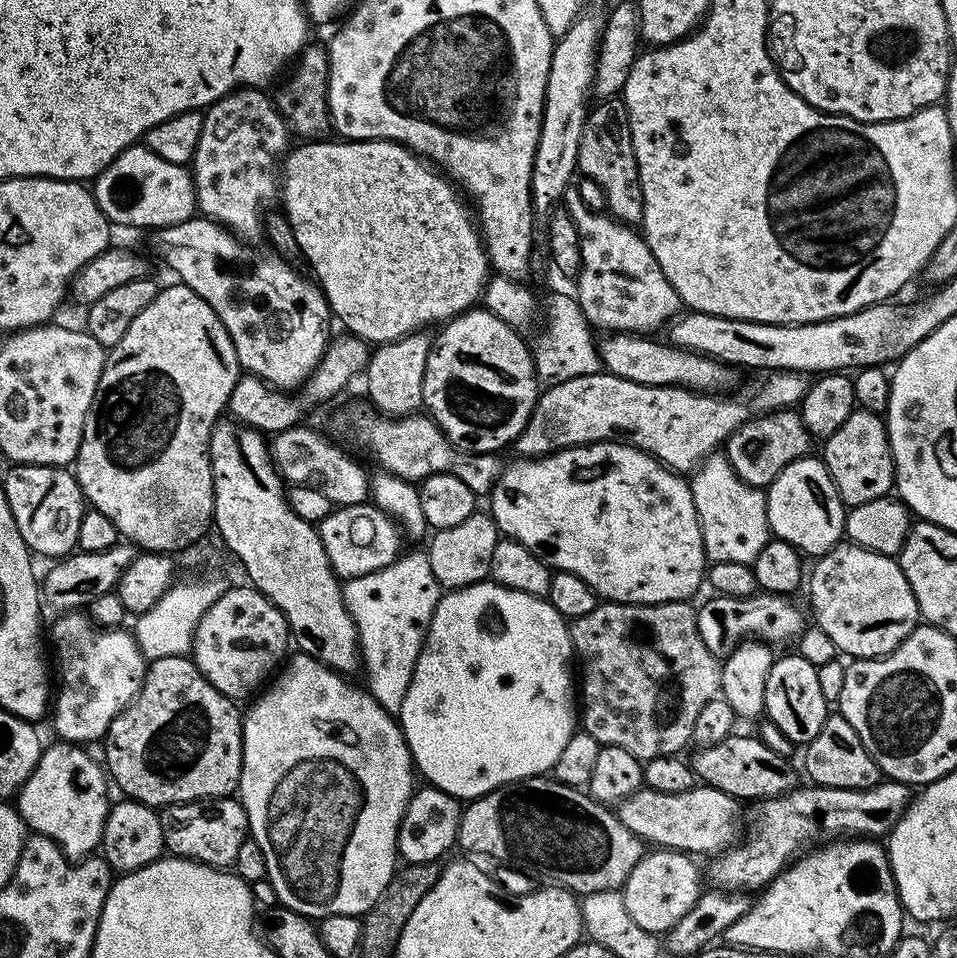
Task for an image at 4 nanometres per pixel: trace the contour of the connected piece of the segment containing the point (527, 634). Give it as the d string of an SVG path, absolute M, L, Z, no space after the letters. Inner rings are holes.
M481 582L465 588L454 588L441 595L438 606L430 618L424 645L418 654L410 686L406 690L406 698L402 698L402 706L398 713L398 723L404 732L404 740L412 755L415 771L419 775L421 772L431 787L441 788L446 794L467 802L476 799L477 796L485 796L487 792L493 792L503 784L513 784L515 780L551 773L552 767L558 762L558 754L562 754L566 742L570 742L573 732L578 728L578 708L577 705L576 708L572 705L574 653L568 630L569 625L565 617L560 616L558 610L554 610L554 606L549 604L547 599L510 590L495 582Z

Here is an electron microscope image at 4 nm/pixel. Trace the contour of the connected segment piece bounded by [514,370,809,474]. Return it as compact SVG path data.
M603 370L584 377L571 378L568 382L545 387L536 397L536 405L528 419L528 425L514 441L519 455L524 458L549 456L564 448L576 448L580 444L596 444L600 440L619 440L648 452L667 468L681 474L691 473L699 468L705 459L727 441L740 424L753 414L788 410L799 405L808 389L809 381L798 372L768 372L765 380L756 388L749 400L737 394L705 394L693 392L690 388L670 386L642 386L638 382L626 382Z

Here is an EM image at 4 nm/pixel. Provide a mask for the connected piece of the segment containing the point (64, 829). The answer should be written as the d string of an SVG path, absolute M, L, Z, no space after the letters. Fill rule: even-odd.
M55 743L41 751L38 766L14 797L14 807L35 835L50 838L69 860L79 862L101 847L110 807L110 780L101 761L95 760L87 747Z

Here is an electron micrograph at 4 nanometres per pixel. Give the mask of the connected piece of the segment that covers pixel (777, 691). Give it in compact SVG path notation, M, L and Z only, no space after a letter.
M799 654L784 656L781 660L780 657L773 659L770 674L766 674L764 710L767 719L772 720L774 726L778 726L778 730L782 730L782 734L786 734L786 738L792 740L793 745L806 746L809 744L814 738L814 734L818 734L818 730L822 730L822 722L826 722L826 718L830 714L830 701L822 698L815 666L806 662L806 658L802 658Z

